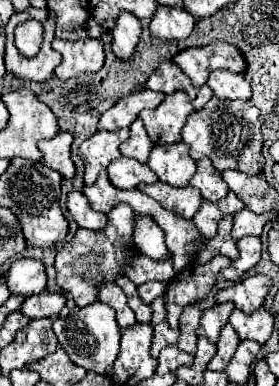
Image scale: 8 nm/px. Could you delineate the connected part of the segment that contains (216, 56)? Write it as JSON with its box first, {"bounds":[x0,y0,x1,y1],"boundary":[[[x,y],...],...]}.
{"bounds":[173,41,245,87],"boundary":[[[215,41],[203,47],[193,47],[177,53],[173,63],[181,67],[181,71],[191,79],[195,87],[201,87],[209,73],[215,69],[227,69],[231,73],[245,71],[245,59],[235,45],[225,41]]]}

